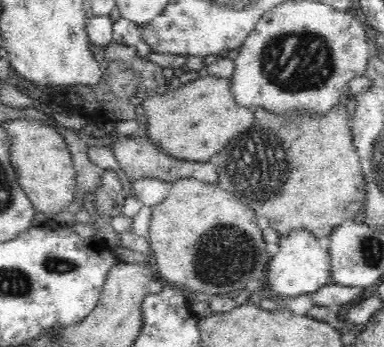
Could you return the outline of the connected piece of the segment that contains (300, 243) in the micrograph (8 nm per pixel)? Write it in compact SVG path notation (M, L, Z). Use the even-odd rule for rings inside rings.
M294 230L290 236L281 237L279 252L271 256L267 267L268 293L275 298L295 298L311 294L317 289L335 284L330 271L330 256L319 240L306 230Z

